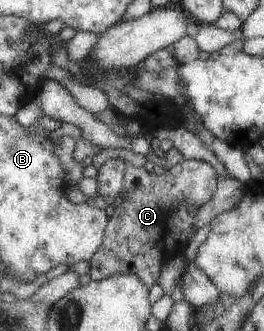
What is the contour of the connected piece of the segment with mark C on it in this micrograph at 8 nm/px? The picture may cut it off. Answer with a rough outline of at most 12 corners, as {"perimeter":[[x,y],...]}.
{"perimeter":[[126,165],[88,275],[146,287],[217,194],[213,165]]}

